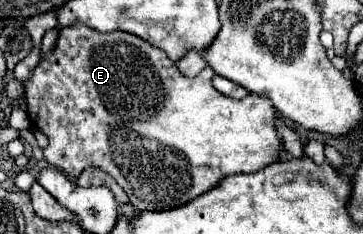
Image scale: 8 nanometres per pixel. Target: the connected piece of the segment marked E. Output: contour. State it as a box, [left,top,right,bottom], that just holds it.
[25,23,283,211]

